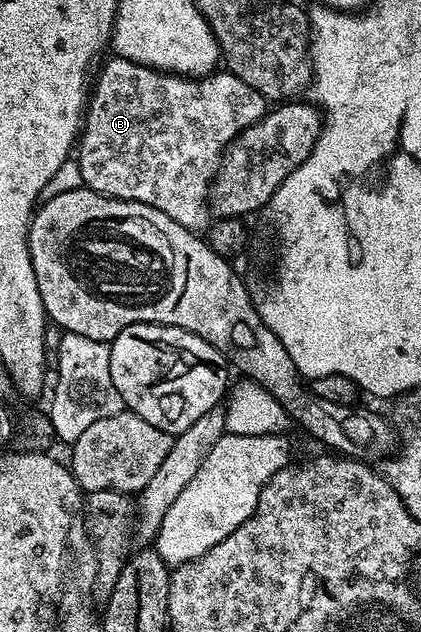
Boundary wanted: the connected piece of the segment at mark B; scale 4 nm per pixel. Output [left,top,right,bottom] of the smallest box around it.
[77,57,269,233]

